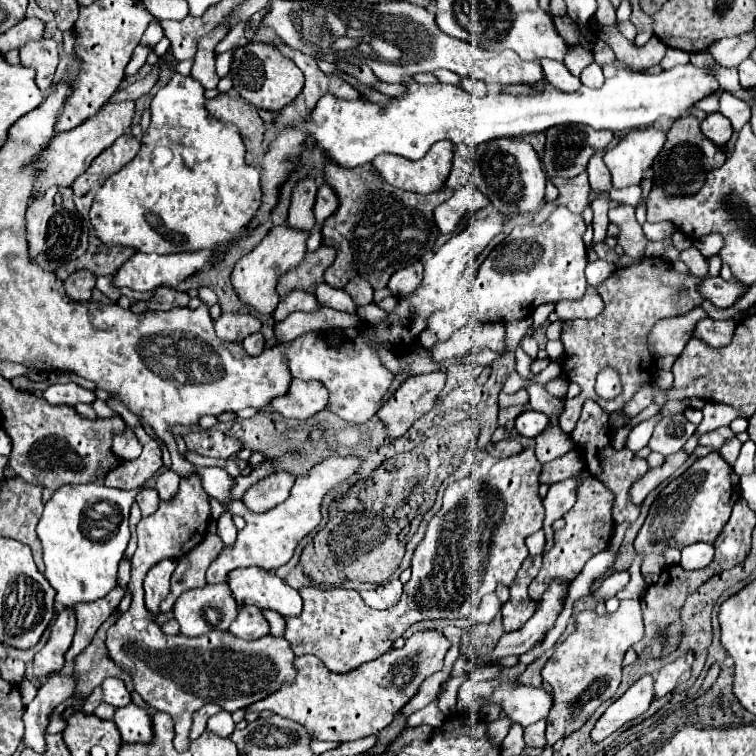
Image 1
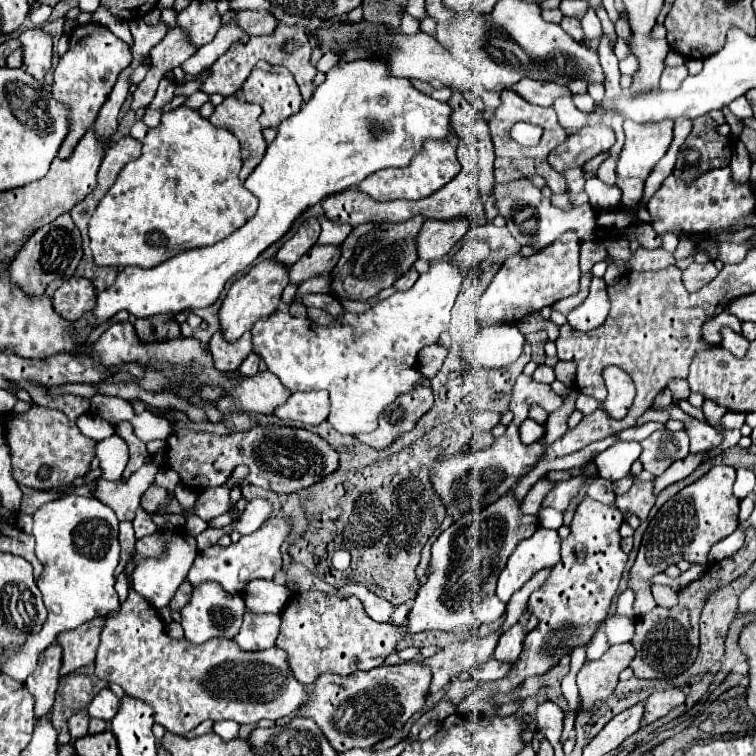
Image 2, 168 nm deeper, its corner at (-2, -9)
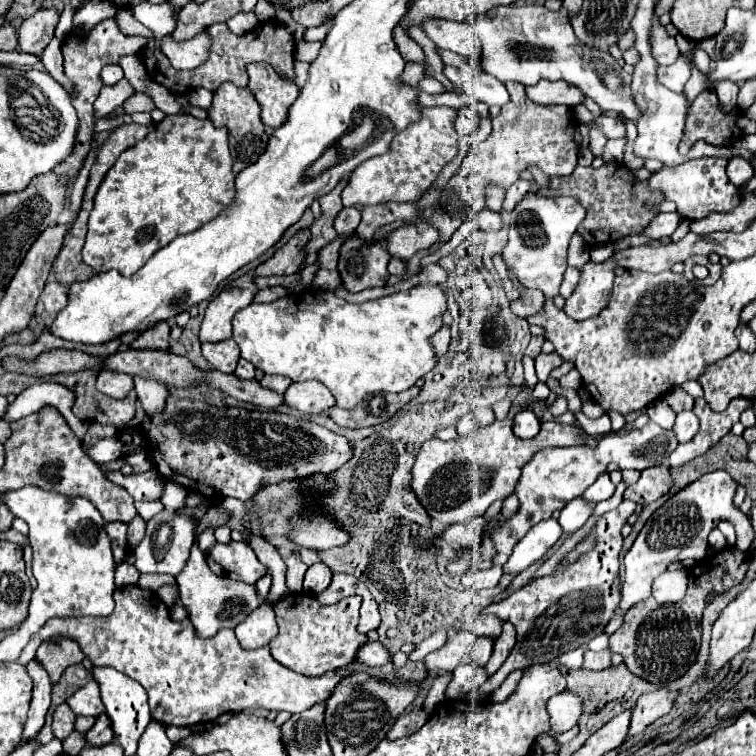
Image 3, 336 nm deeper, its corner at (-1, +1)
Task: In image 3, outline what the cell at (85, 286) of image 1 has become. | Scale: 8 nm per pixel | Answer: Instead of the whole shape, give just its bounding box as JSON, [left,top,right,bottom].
[41,282,69,316]

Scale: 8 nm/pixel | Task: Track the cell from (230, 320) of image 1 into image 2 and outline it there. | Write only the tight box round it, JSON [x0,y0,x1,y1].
[208,332,252,374]

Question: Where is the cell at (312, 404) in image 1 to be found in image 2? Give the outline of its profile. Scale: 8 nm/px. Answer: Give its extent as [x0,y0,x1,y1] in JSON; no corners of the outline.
[274,390,330,426]

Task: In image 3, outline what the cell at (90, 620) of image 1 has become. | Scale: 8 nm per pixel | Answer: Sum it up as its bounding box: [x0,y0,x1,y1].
[35,638,85,684]

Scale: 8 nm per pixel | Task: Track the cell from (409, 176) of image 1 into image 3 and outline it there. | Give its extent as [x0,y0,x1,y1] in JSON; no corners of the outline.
[343,106,457,206]

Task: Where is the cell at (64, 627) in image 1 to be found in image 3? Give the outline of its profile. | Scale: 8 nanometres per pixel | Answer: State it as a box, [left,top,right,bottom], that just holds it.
[23,658,51,742]

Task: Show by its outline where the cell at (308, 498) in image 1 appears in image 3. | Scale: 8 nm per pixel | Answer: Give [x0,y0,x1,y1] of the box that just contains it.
[205,542,267,584]

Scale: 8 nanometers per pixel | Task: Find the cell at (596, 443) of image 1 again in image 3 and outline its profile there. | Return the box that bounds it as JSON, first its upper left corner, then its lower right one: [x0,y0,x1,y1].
[623,464,673,506]

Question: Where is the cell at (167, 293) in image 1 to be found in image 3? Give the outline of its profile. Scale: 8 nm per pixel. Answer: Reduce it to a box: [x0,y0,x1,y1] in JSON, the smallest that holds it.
[129,322,169,350]

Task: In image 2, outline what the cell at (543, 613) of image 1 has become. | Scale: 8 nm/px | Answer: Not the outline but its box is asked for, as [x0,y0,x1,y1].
[470,658,512,682]

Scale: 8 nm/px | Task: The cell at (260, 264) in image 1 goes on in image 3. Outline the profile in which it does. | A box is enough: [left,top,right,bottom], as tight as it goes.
[199,274,259,342]

